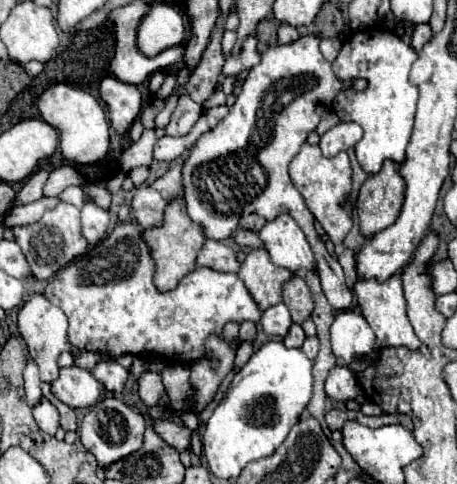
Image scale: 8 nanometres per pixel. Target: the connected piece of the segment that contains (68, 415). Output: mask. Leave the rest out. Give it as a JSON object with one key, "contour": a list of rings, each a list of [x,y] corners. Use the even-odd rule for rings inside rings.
{"contour":[[[43,384],[43,396],[47,396],[59,410],[59,416],[61,416],[61,428],[63,430],[75,430],[77,428],[77,414],[73,408],[69,408],[67,404],[59,402],[53,394],[51,394],[51,388],[47,384]]]}

